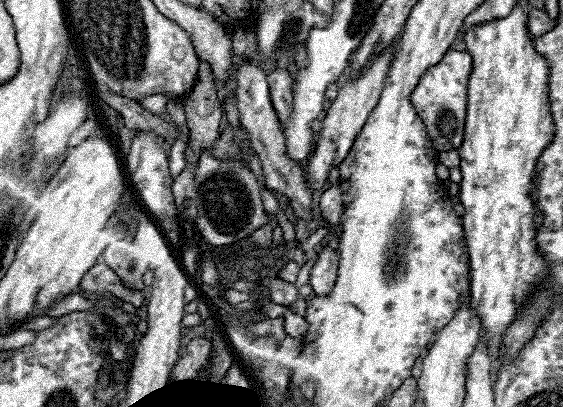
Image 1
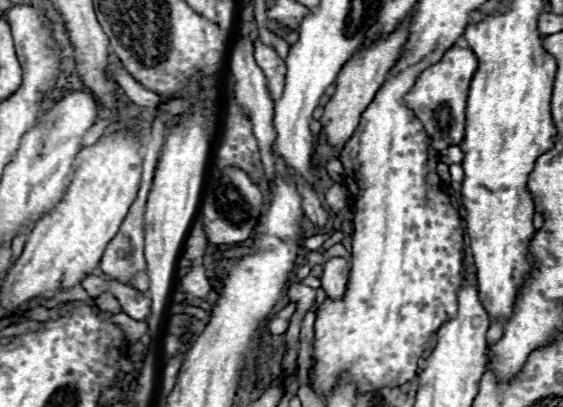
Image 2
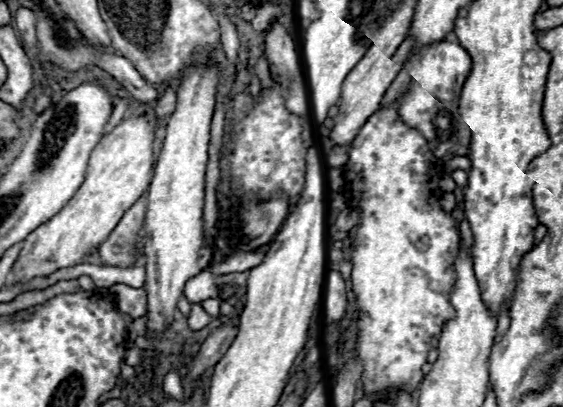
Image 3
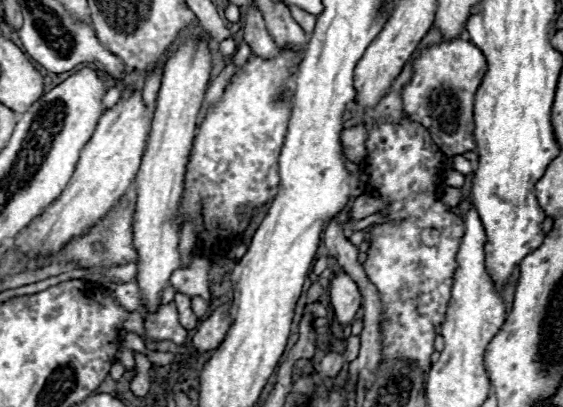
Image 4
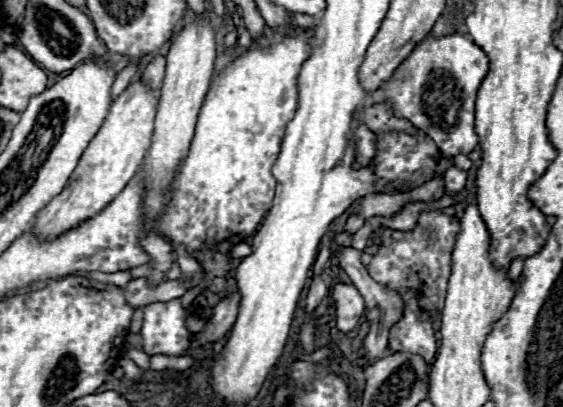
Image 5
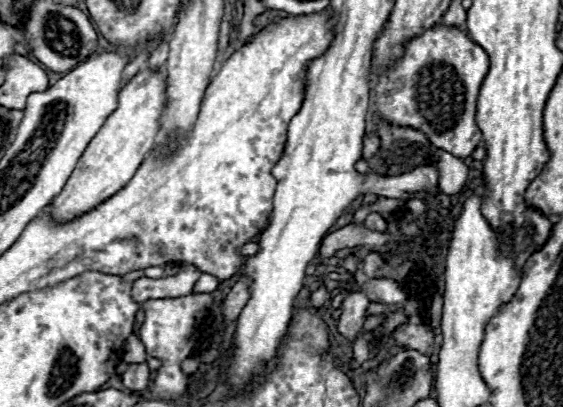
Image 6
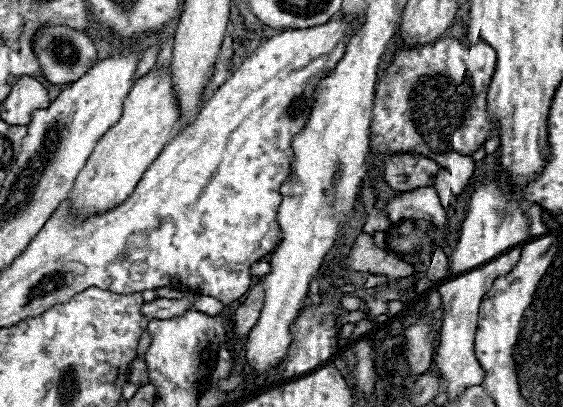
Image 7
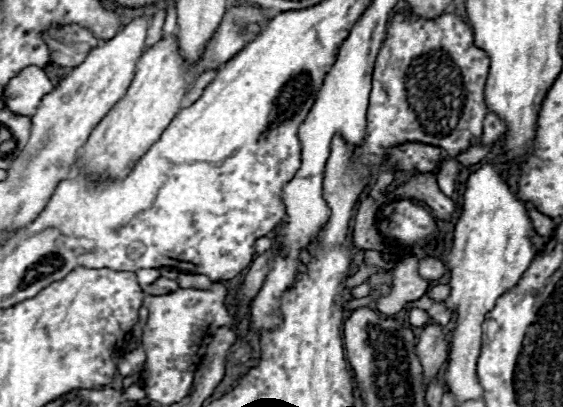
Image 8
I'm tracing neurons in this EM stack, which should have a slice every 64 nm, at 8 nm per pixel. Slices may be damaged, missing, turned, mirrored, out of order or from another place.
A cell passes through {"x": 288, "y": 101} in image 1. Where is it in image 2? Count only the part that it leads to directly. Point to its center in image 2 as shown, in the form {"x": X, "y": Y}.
{"x": 274, "y": 66}

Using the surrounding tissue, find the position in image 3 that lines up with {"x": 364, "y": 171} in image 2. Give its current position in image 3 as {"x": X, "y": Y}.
{"x": 363, "y": 182}

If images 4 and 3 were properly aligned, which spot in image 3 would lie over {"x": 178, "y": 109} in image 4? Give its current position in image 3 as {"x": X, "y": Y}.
{"x": 195, "y": 112}

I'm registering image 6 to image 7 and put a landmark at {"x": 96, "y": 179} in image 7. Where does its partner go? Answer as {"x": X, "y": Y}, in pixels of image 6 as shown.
{"x": 95, "y": 163}

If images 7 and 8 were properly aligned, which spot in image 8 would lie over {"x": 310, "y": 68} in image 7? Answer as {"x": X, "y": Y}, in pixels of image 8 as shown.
{"x": 309, "y": 51}

